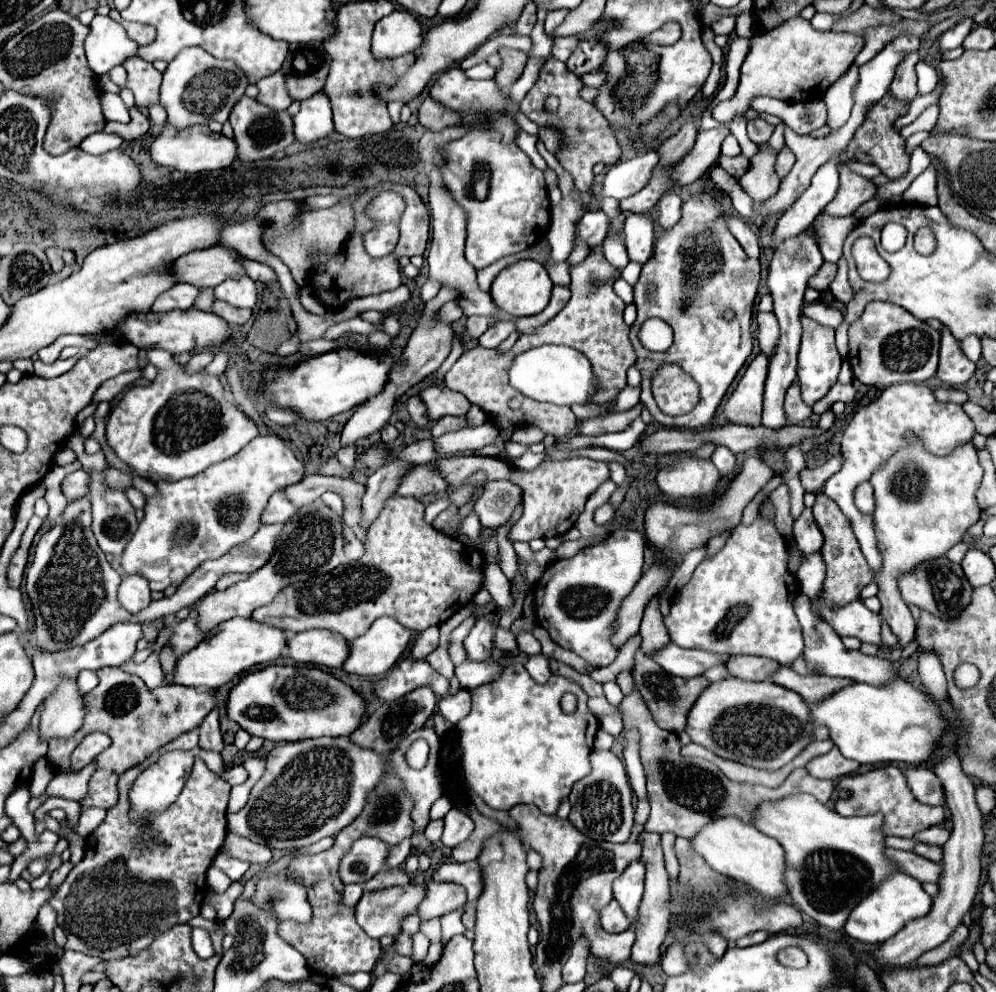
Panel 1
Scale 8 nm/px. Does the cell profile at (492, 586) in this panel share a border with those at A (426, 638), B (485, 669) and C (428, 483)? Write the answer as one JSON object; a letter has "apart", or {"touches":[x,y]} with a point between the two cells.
{"A":"apart","B":"apart","C":"apart"}

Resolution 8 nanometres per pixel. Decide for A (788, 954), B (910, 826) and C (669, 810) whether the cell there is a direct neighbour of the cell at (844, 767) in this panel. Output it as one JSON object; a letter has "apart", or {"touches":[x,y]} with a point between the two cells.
{"A":"apart","B":{"touches":[846,775]},"C":{"touches":[818,777]}}

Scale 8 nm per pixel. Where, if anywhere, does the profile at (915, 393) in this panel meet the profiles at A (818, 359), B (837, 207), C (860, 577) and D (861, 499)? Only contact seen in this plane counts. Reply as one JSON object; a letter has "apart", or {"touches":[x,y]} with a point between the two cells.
{"A":"apart","B":"apart","C":{"touches":[851,530]},"D":{"touches":[854,502]}}

